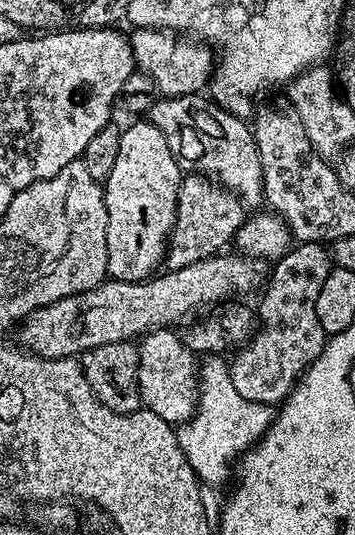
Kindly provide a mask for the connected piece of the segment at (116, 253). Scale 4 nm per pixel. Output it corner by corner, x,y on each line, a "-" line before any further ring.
142,120
122,130
116,165
104,183
108,208
106,273
113,281
141,282
163,265
183,177
184,171
176,164
176,156
172,156
172,148
168,148
160,128

